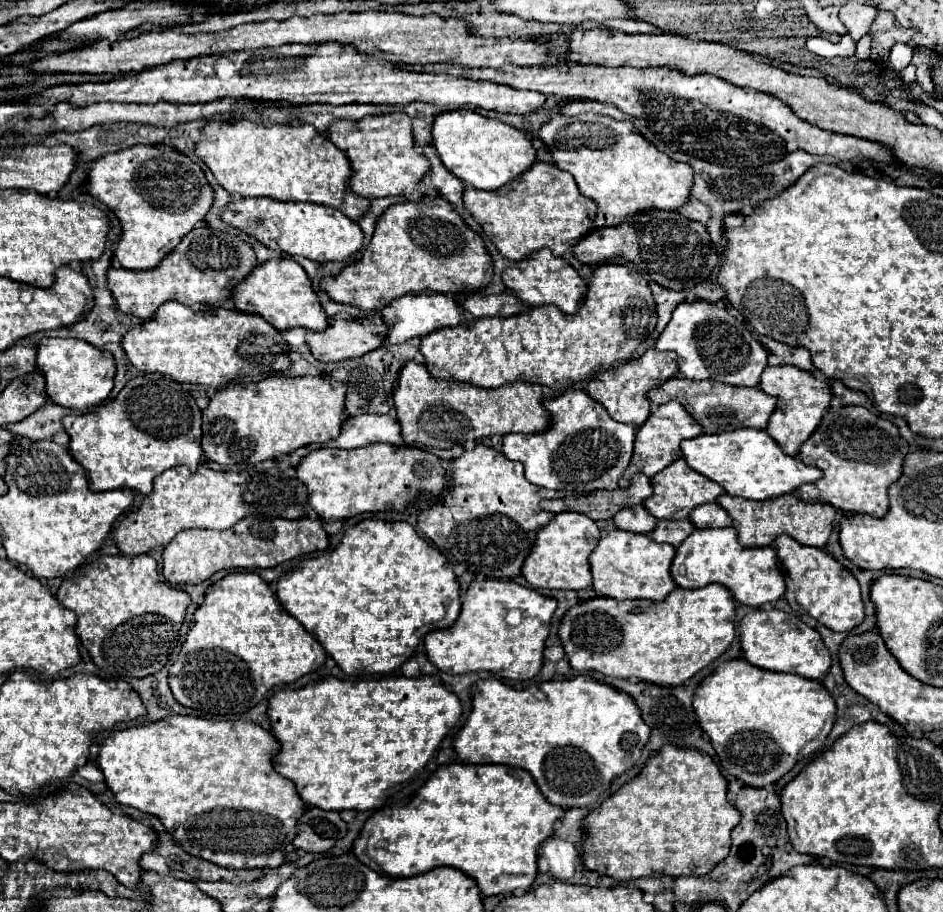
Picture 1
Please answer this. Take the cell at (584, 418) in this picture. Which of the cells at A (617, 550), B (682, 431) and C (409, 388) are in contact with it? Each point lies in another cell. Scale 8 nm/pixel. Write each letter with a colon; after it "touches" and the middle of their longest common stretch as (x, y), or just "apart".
A: apart
B: touches (634, 438)
C: touches (536, 432)

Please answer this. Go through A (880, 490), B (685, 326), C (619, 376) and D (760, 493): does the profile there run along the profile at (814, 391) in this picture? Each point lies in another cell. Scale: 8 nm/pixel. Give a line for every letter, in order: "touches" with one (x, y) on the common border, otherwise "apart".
A: touches (812, 432)
B: touches (761, 375)
C: apart
D: touches (779, 445)

